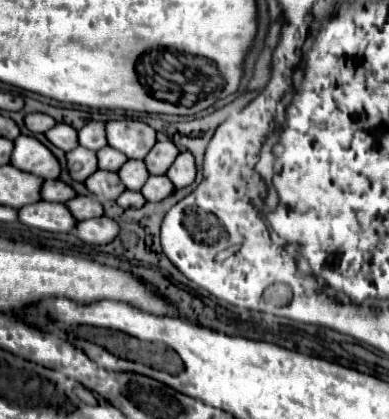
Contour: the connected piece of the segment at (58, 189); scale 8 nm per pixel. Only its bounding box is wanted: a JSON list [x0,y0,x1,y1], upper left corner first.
[41,179,77,203]

